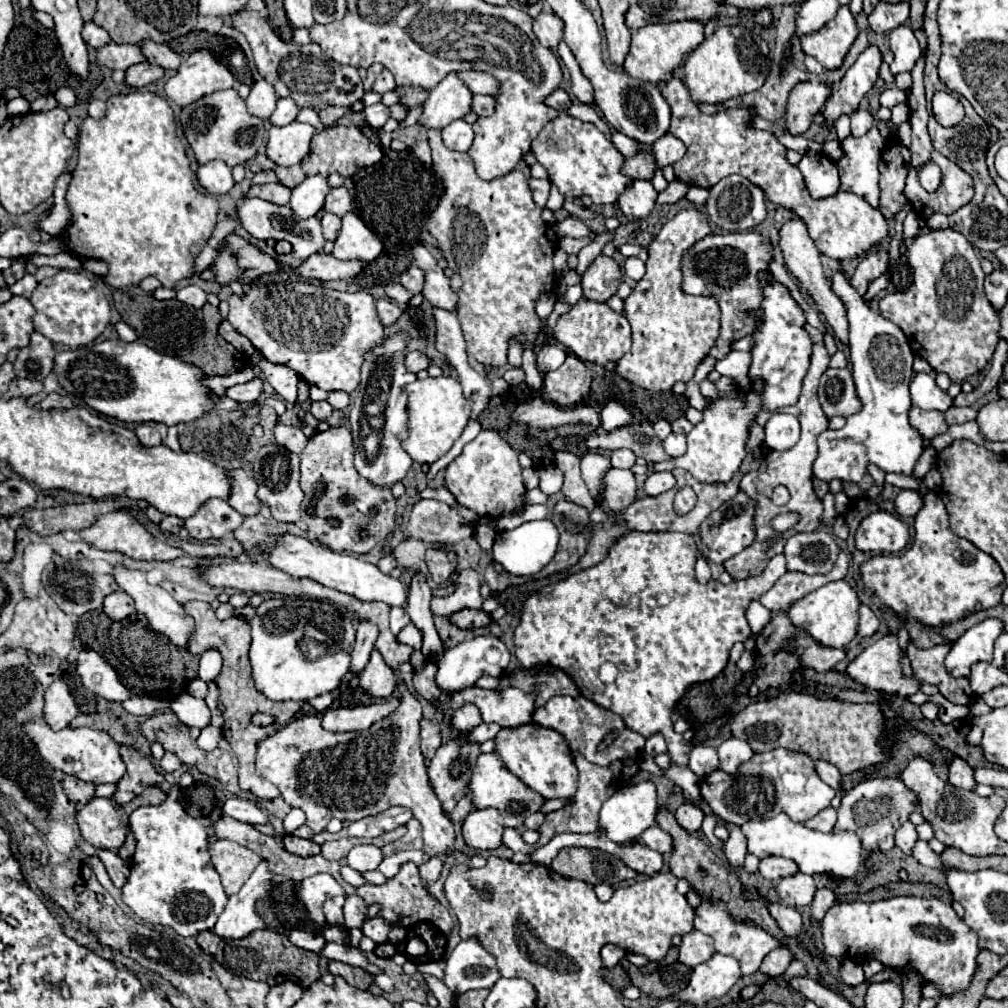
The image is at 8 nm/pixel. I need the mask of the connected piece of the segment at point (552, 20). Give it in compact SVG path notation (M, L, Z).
M541 13L535 21L533 21L533 33L537 35L539 43L543 47L555 49L557 43L563 37L563 23L559 17L549 15L549 13Z

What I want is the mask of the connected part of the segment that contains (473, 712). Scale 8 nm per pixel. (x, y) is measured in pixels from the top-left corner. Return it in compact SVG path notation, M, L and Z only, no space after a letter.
M467 703L463 707L459 707L453 715L453 725L459 731L471 731L481 723L481 713L473 703Z

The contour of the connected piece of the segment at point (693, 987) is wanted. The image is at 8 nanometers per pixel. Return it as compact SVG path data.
M715 953L709 961L693 969L689 985L679 991L677 997L689 1005L703 1005L709 999L725 995L739 979L739 961L731 955Z

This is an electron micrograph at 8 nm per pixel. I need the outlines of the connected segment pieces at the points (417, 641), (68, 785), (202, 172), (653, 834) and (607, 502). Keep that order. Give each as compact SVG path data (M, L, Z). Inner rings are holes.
M411 625L411 633L399 633L395 637L399 639L399 643L407 643L413 649L419 649L421 647L421 631L415 625Z
M65 775L63 787L65 787L65 793L69 795L69 799L79 803L79 807L83 807L83 803L91 803L91 799L95 799L95 783L87 783L73 775Z
M211 161L207 165L201 165L197 171L197 181L211 195L229 193L231 187L235 185L233 175L231 175L231 167L227 167L227 163L223 163L223 161Z
M649 827L645 833L641 833L641 837L637 837L639 841L643 841L645 845L649 845L655 851L661 853L671 853L673 851L673 839L671 835L667 835L667 831L663 831L661 827Z
M609 469L605 475L605 495L601 505L609 513L619 513L635 501L635 477L625 469Z

